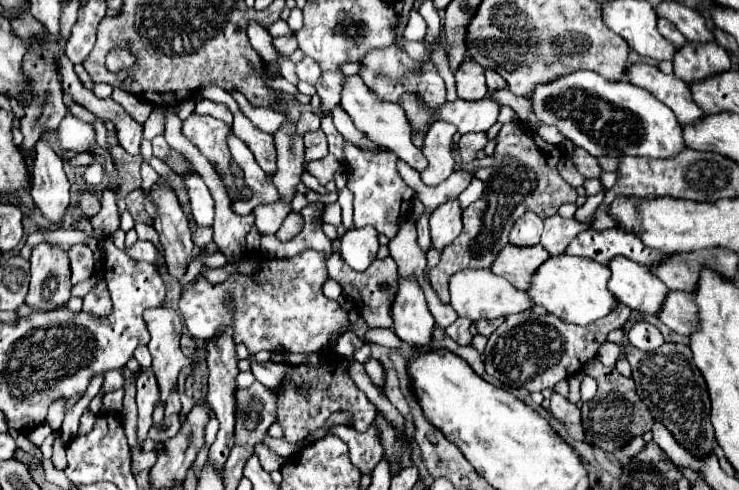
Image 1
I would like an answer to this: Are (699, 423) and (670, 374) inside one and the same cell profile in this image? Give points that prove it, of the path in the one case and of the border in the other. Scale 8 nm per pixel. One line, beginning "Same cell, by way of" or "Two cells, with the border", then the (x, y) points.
Same cell, by way of (682, 399)

